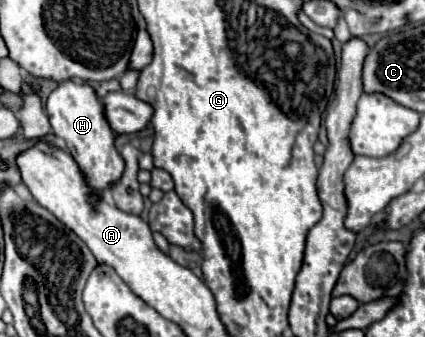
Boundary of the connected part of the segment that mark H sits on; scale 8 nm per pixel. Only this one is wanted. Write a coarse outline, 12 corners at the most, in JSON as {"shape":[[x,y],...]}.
{"shape":[[64,80],[46,102],[52,132],[86,182],[106,190],[124,160],[102,98]]}

